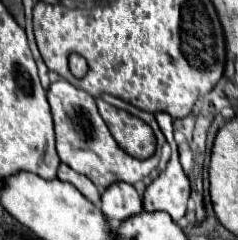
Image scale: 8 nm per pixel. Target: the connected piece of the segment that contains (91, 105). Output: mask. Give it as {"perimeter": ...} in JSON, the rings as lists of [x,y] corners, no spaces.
{"perimeter":[[[59,79],[51,83],[51,87],[47,89],[47,101],[55,121],[55,143],[61,161],[77,173],[89,177],[99,189],[105,189],[117,181],[135,185],[159,165],[159,151],[149,159],[135,159],[129,153],[125,153],[113,139],[101,113],[97,111],[95,99],[85,91],[73,87],[69,81]]]}

